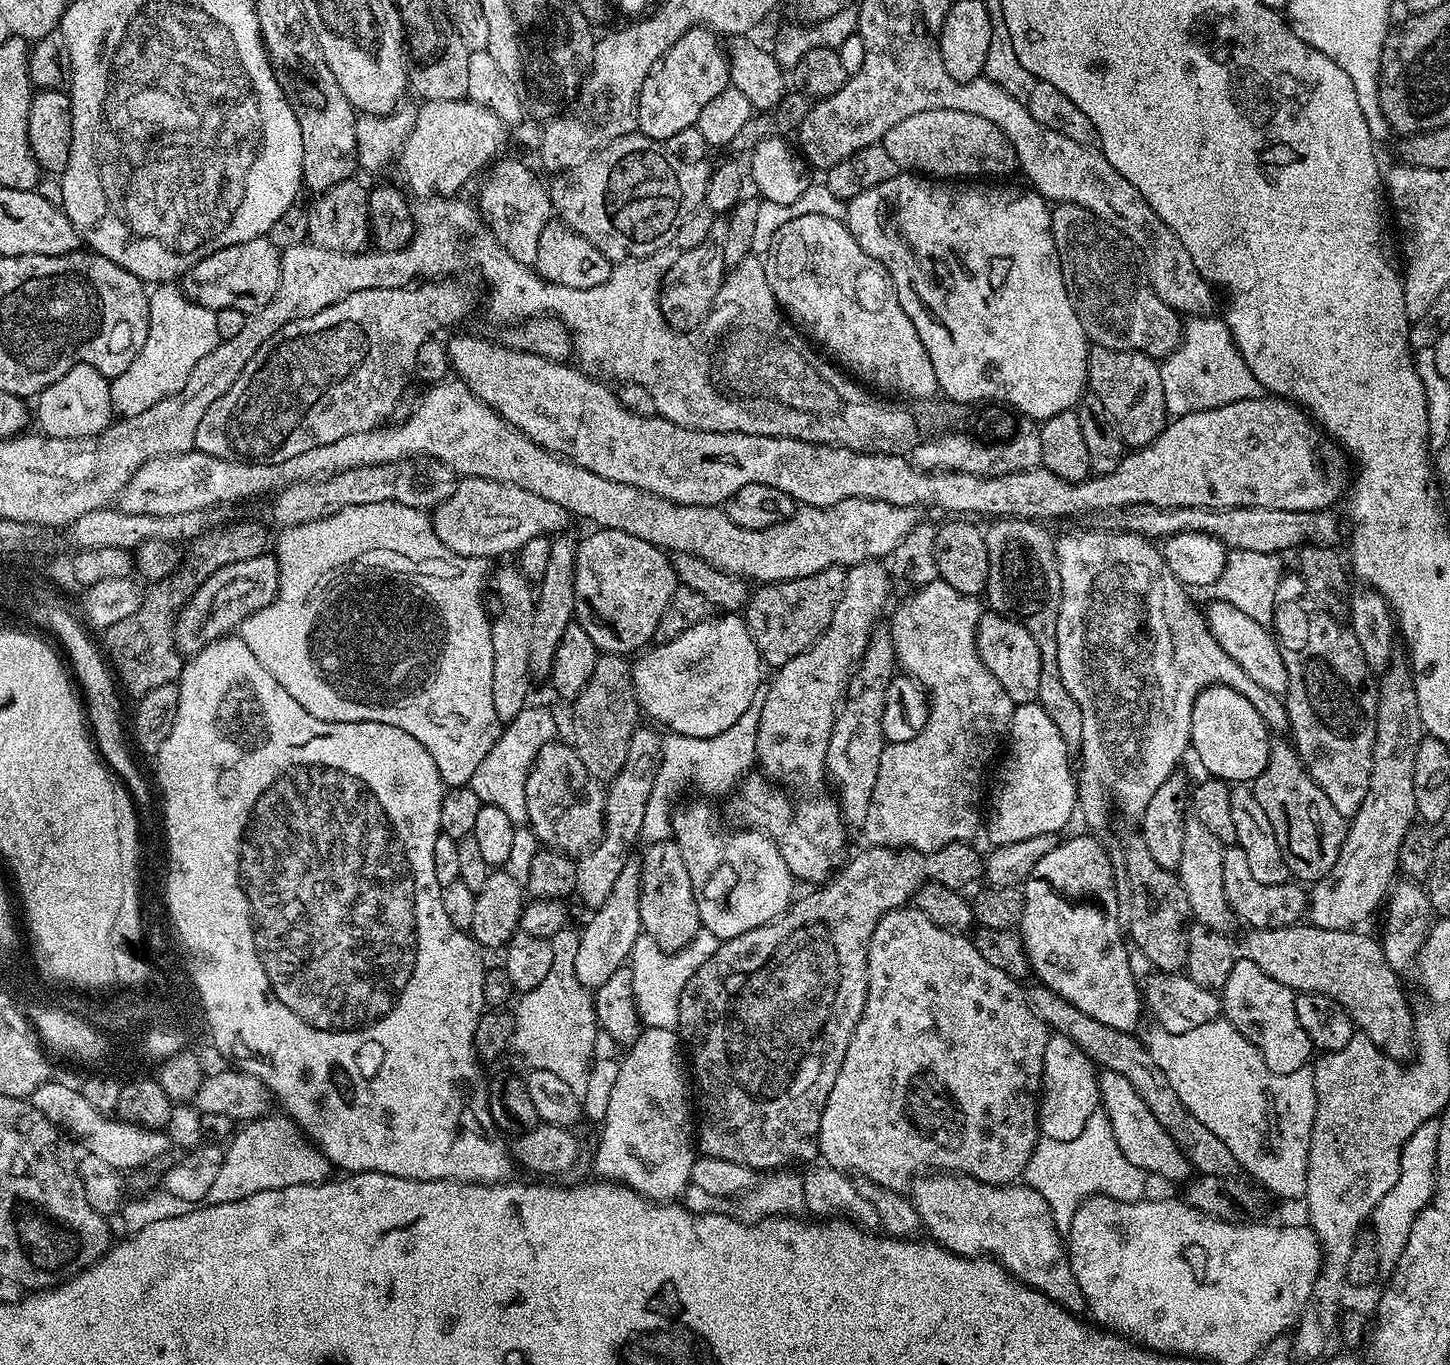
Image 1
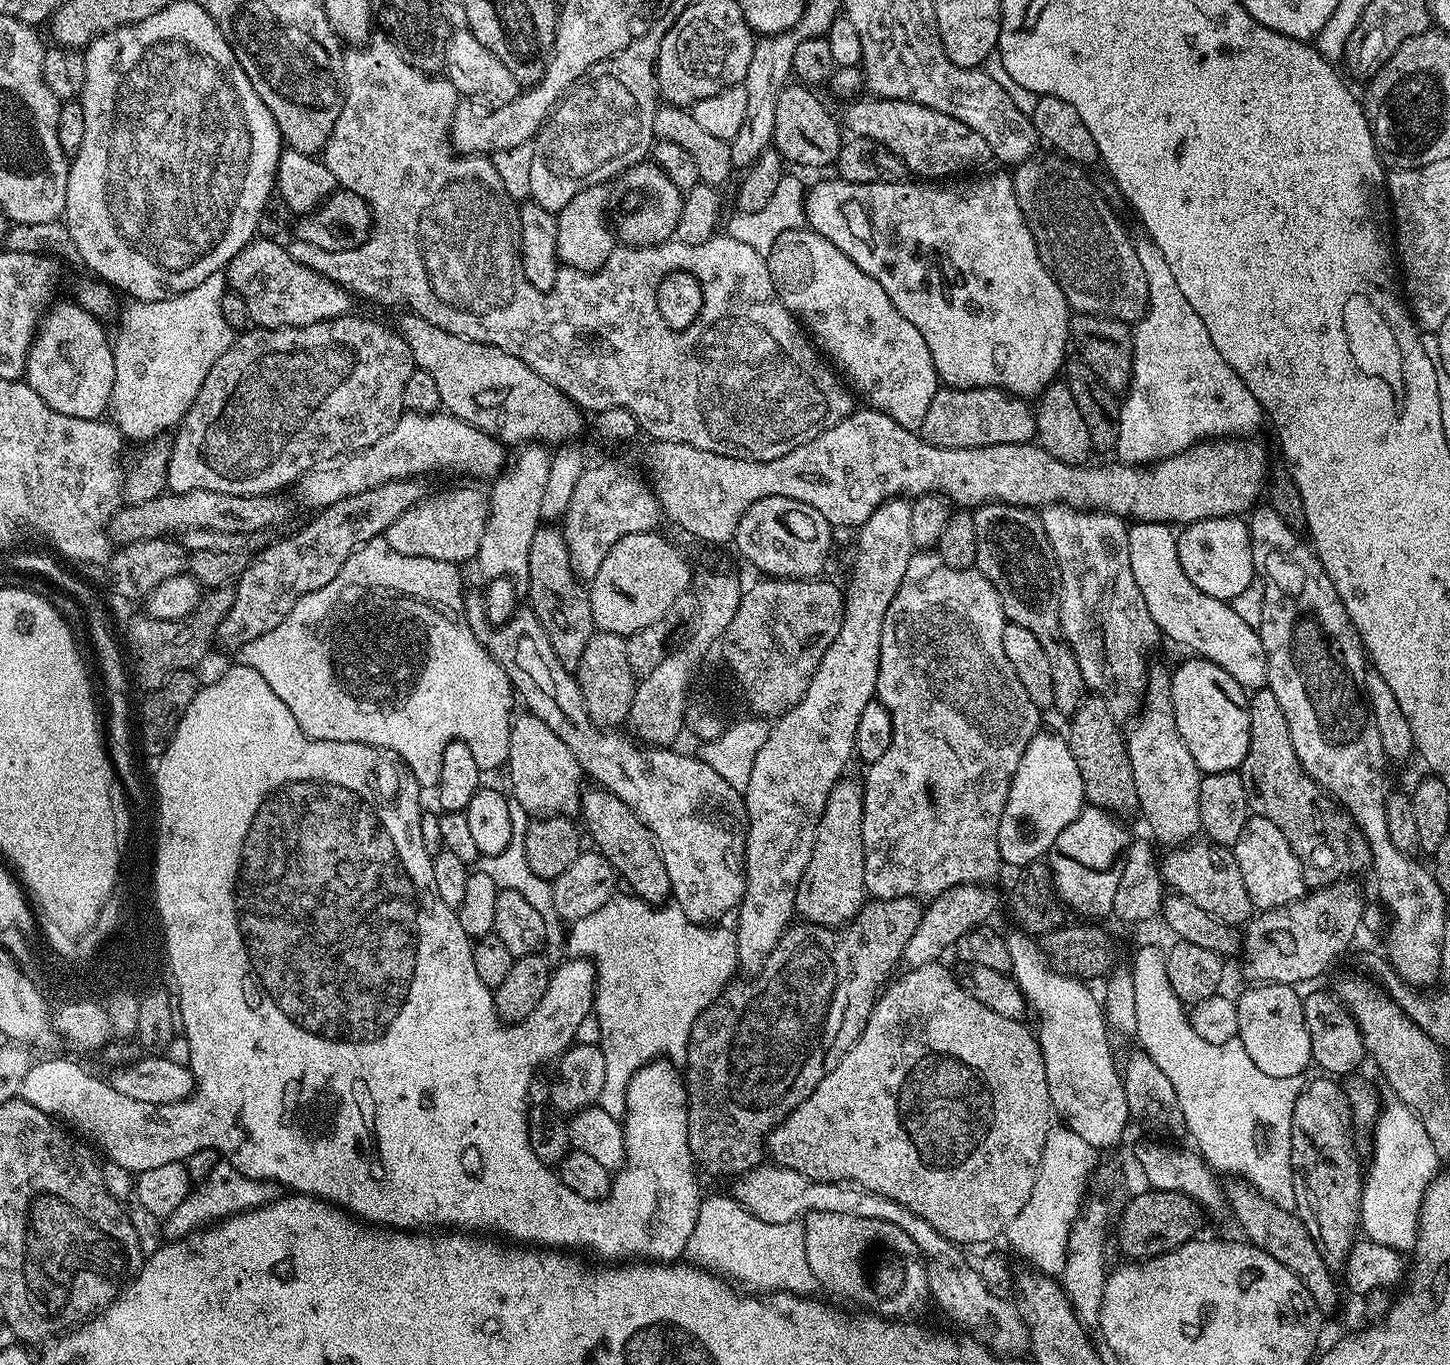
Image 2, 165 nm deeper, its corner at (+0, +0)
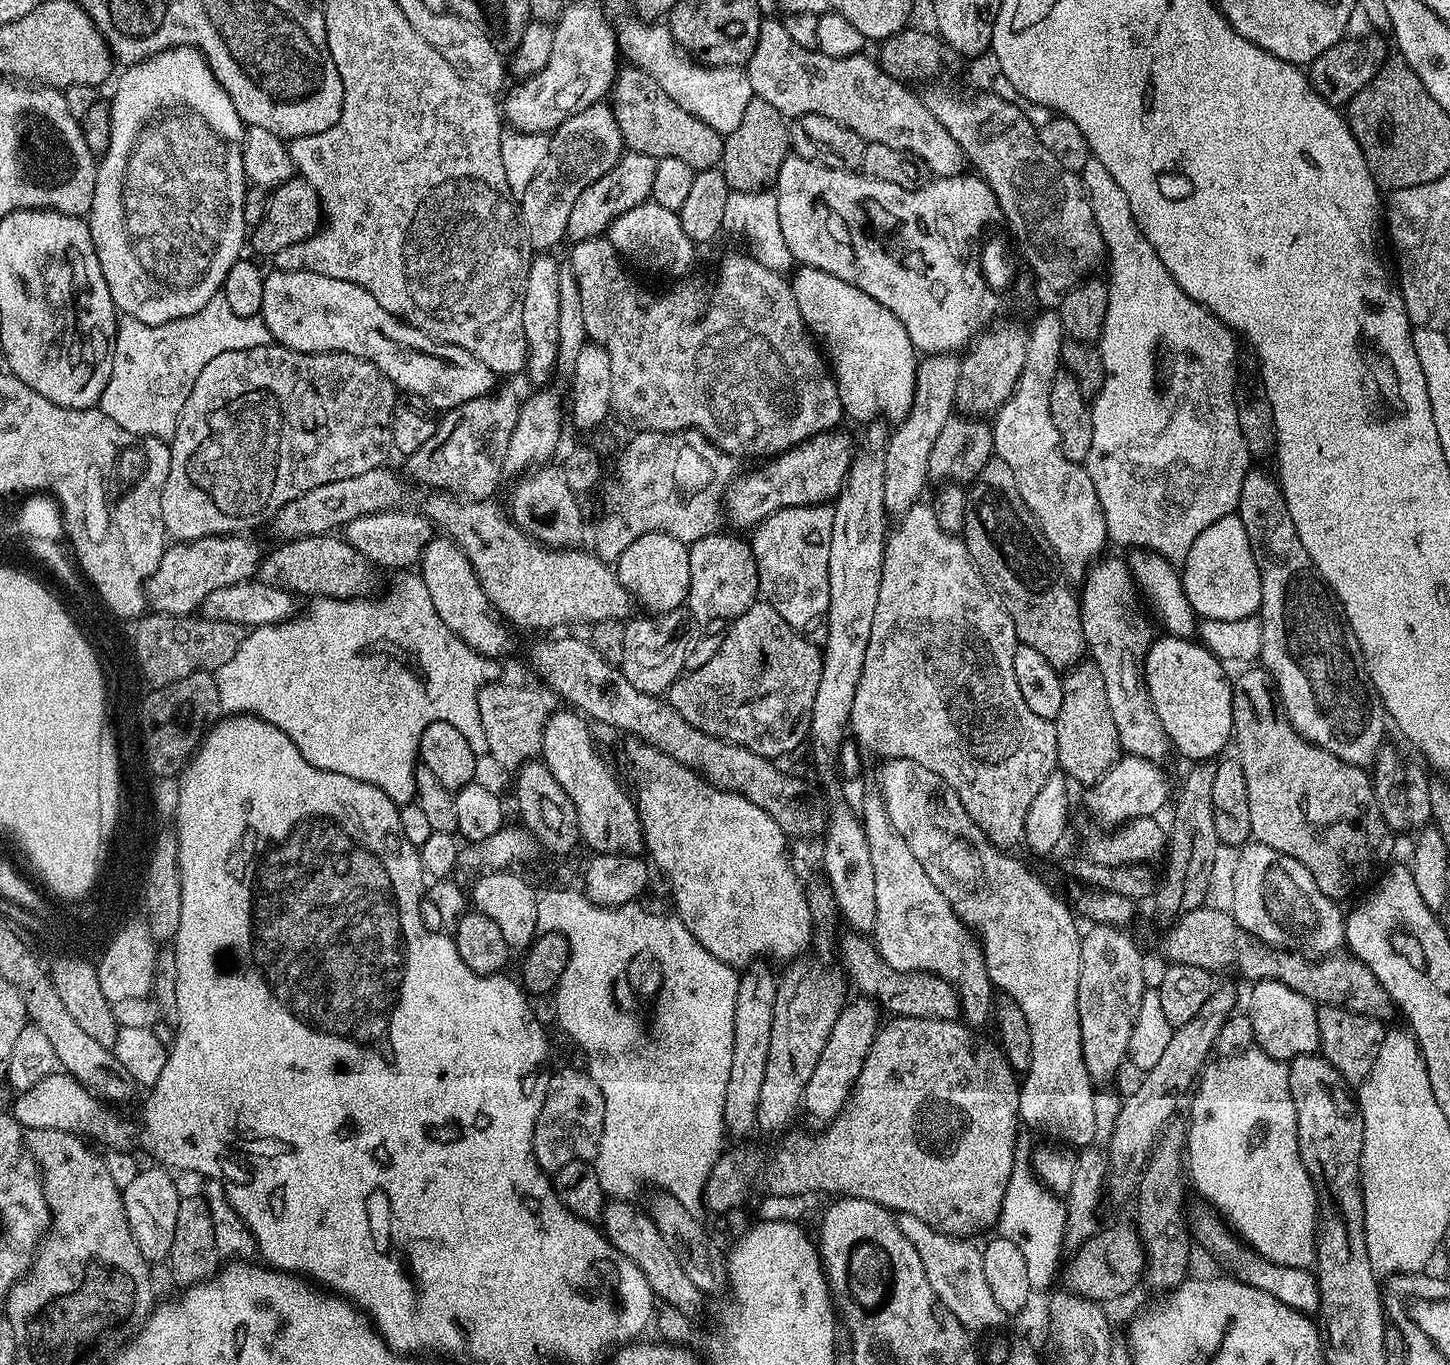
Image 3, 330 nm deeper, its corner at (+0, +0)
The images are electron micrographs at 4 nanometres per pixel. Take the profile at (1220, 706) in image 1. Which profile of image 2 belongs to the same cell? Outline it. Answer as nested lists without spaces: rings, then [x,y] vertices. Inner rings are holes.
[[[1203,658],[1190,659],[1182,661],[1170,672],[1178,734],[1182,734],[1182,742],[1186,742],[1186,750],[1190,750],[1201,773],[1235,772],[1250,746],[1246,689],[1214,662]]]

